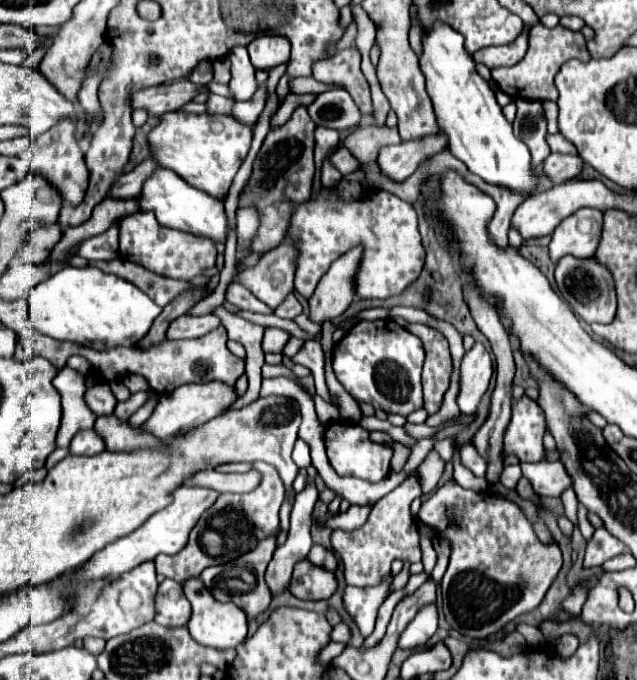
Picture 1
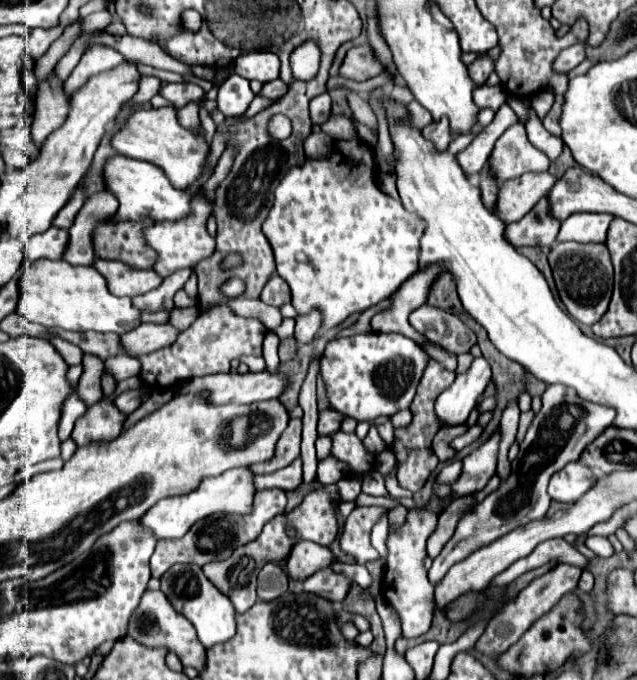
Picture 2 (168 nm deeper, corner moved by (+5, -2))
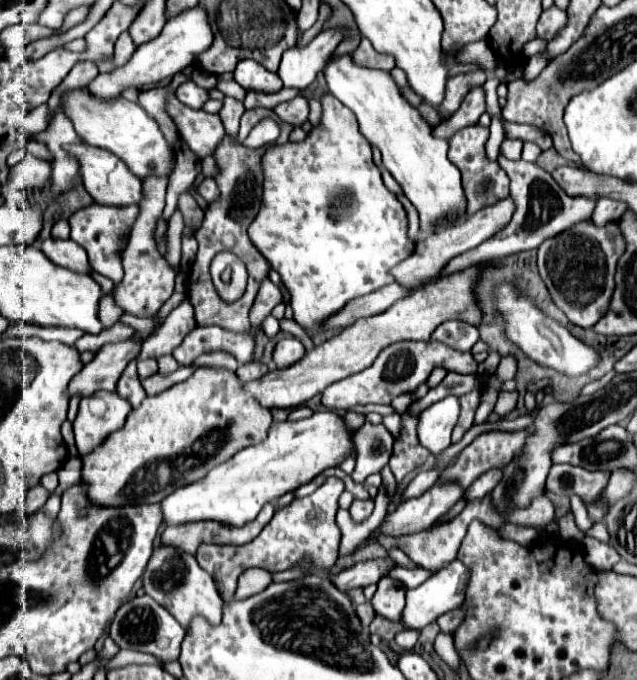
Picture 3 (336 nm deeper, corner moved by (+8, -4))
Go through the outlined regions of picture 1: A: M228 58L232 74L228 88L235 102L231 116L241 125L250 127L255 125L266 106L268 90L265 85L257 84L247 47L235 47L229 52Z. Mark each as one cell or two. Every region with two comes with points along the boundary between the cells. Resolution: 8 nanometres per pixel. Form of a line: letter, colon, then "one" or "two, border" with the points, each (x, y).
A: two, border (259, 86), (248, 99), (235, 103)

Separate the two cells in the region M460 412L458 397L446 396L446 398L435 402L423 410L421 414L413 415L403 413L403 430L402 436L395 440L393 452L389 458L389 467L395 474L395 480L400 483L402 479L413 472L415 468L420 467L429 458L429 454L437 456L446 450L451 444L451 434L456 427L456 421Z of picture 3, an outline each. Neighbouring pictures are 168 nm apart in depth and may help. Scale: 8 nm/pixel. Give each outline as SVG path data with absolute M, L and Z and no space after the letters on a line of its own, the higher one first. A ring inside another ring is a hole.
M446 396L418 415L418 441L429 454L437 456L450 446L459 412L458 397Z
M411 413L402 415L402 436L395 440L392 455L389 458L389 467L395 474L397 483L400 483L409 472L413 472L429 458L428 450L425 450L418 441L416 431L418 416Z

